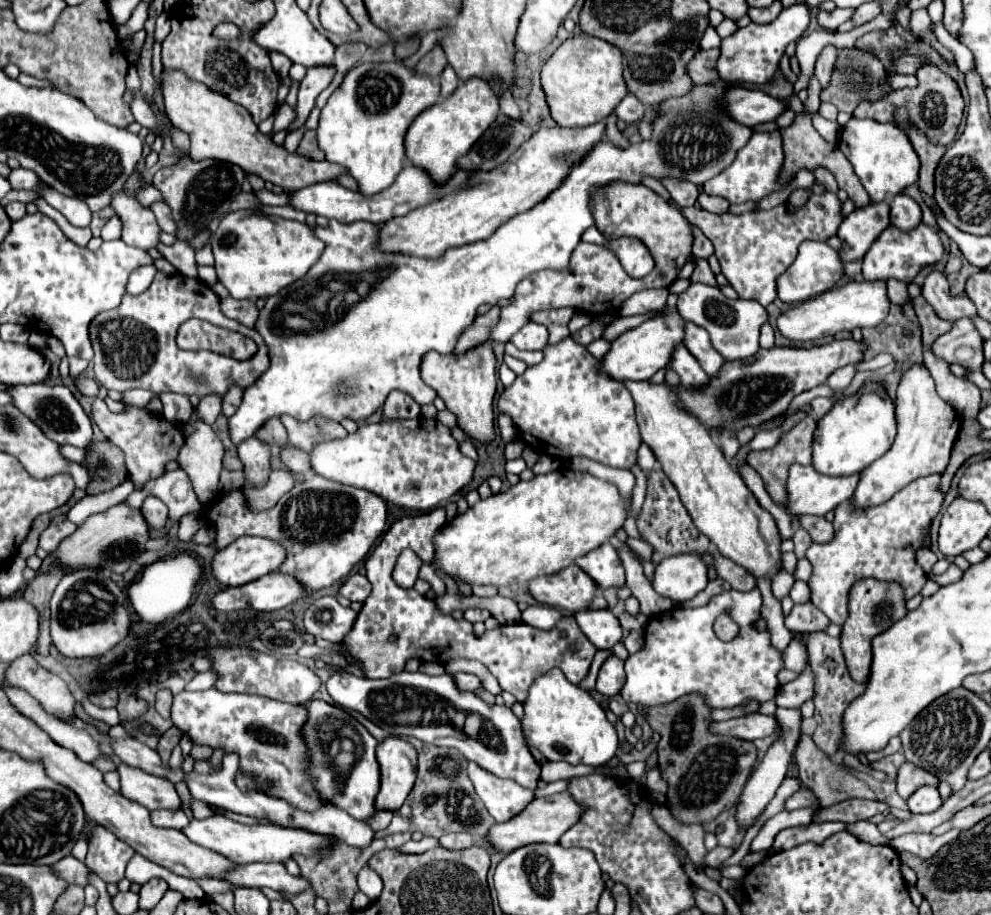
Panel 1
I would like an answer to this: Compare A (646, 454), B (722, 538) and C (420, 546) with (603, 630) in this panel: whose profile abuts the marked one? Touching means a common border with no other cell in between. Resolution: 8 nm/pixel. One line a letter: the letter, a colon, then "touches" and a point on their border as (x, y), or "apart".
A: apart
B: apart
C: touches (584, 633)

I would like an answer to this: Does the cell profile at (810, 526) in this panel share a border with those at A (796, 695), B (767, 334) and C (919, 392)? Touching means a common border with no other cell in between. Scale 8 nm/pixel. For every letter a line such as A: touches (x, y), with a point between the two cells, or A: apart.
A: apart
B: apart
C: apart

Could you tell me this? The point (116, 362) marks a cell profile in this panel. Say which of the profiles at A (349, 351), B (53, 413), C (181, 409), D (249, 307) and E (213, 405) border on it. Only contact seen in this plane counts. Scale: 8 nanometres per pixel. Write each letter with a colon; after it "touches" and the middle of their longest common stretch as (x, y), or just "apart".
A: touches (267, 353)
B: apart
C: touches (174, 392)
D: touches (232, 318)
E: touches (211, 393)

